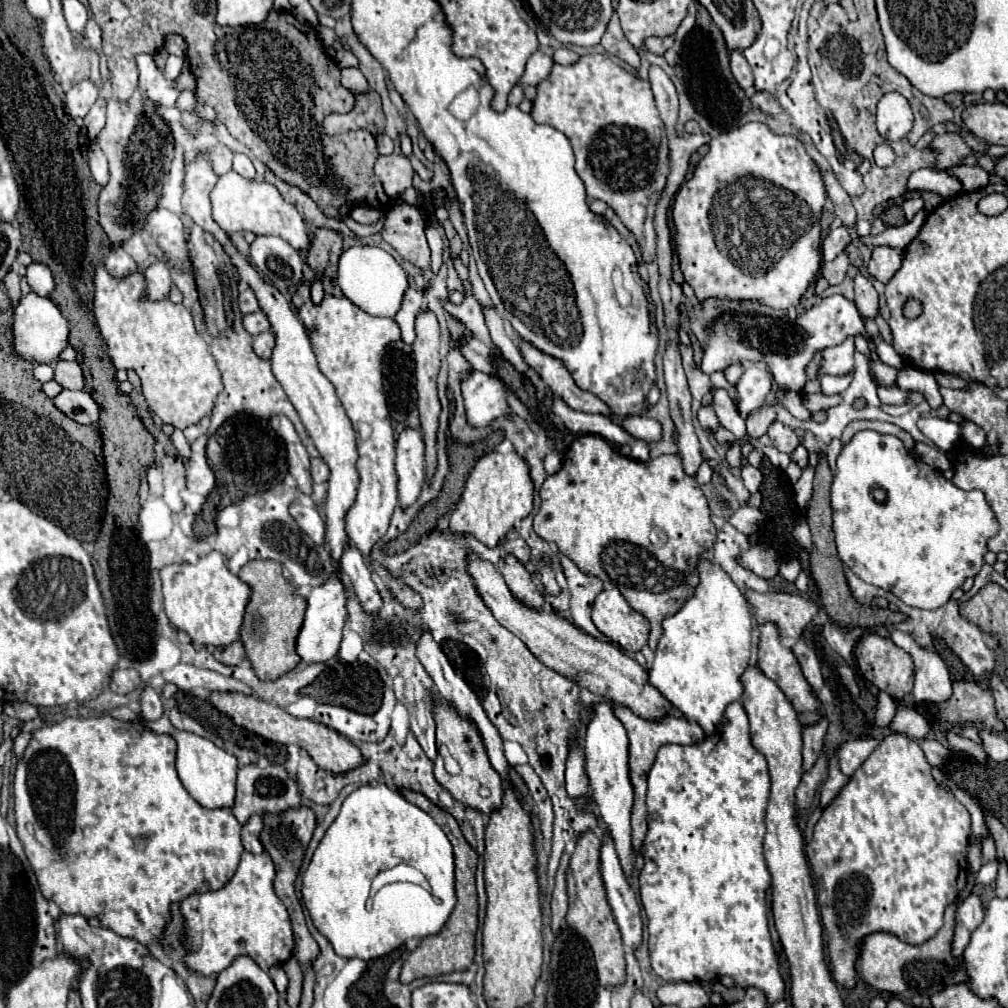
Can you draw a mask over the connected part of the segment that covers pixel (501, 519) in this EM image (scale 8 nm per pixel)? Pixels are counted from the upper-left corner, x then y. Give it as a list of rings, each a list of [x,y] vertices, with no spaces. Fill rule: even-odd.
[[[488,452],[476,462],[470,478],[466,480],[464,494],[458,502],[458,508],[452,512],[448,528],[454,532],[468,532],[486,546],[494,548],[506,536],[508,530],[512,530],[522,518],[532,512],[532,506],[534,482],[530,478],[530,468],[526,460],[516,452]]]

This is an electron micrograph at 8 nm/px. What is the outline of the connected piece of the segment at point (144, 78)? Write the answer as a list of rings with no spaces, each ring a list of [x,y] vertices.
[[[138,54],[136,64],[140,72],[138,80],[140,92],[162,106],[174,106],[180,96],[180,90],[174,86],[174,80],[168,80],[164,76],[164,70],[158,68],[154,58],[148,54]]]

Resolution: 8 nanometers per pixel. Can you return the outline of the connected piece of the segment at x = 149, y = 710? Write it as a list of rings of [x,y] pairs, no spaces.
[[[146,686],[142,690],[142,718],[144,720],[158,720],[162,714],[164,714],[164,706],[162,706],[160,696],[150,686]]]

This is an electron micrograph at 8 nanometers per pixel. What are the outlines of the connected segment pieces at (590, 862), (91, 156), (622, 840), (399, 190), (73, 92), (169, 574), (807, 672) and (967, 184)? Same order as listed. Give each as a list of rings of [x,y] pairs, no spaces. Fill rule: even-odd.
[[[584,832],[578,842],[576,850],[570,860],[568,868],[568,914],[566,922],[572,930],[576,930],[580,936],[588,940],[594,952],[596,960],[596,972],[602,986],[618,986],[626,980],[626,960],[624,960],[624,948],[622,948],[622,934],[618,932],[618,924],[614,924],[614,916],[610,912],[610,904],[606,900],[606,890],[602,888],[602,874],[598,864],[598,848],[602,848],[602,840],[594,832]]]
[[[96,142],[88,148],[88,164],[90,164],[90,170],[92,170],[94,180],[100,186],[104,186],[108,182],[108,160],[106,160],[104,152],[98,148]]]
[[[598,702],[592,706],[592,718],[584,734],[584,754],[586,754],[586,772],[590,778],[592,798],[598,804],[602,820],[608,824],[620,864],[630,876],[632,872],[632,842],[630,842],[630,810],[632,810],[632,784],[628,778],[628,738],[626,728],[614,716],[612,702]]]
[[[388,154],[388,156],[380,156],[376,160],[374,172],[378,176],[378,180],[384,186],[384,192],[398,200],[402,198],[404,190],[412,186],[412,176],[414,176],[414,168],[410,164],[410,158],[404,154]]]
[[[82,82],[66,92],[66,110],[72,118],[84,118],[98,98],[98,88],[92,82]]]
[[[210,552],[198,564],[170,564],[160,570],[164,608],[170,622],[186,632],[196,646],[228,646],[240,638],[250,586],[228,568],[220,552]]]
[[[800,638],[796,644],[794,644],[794,654],[802,666],[802,672],[806,676],[806,680],[812,684],[812,688],[818,692],[820,686],[822,686],[822,672],[820,672],[820,662],[818,662],[818,656],[816,652]]]
[[[954,166],[948,172],[956,174],[964,186],[964,190],[972,192],[972,190],[980,190],[988,184],[990,174],[986,170],[982,170],[980,166]]]

